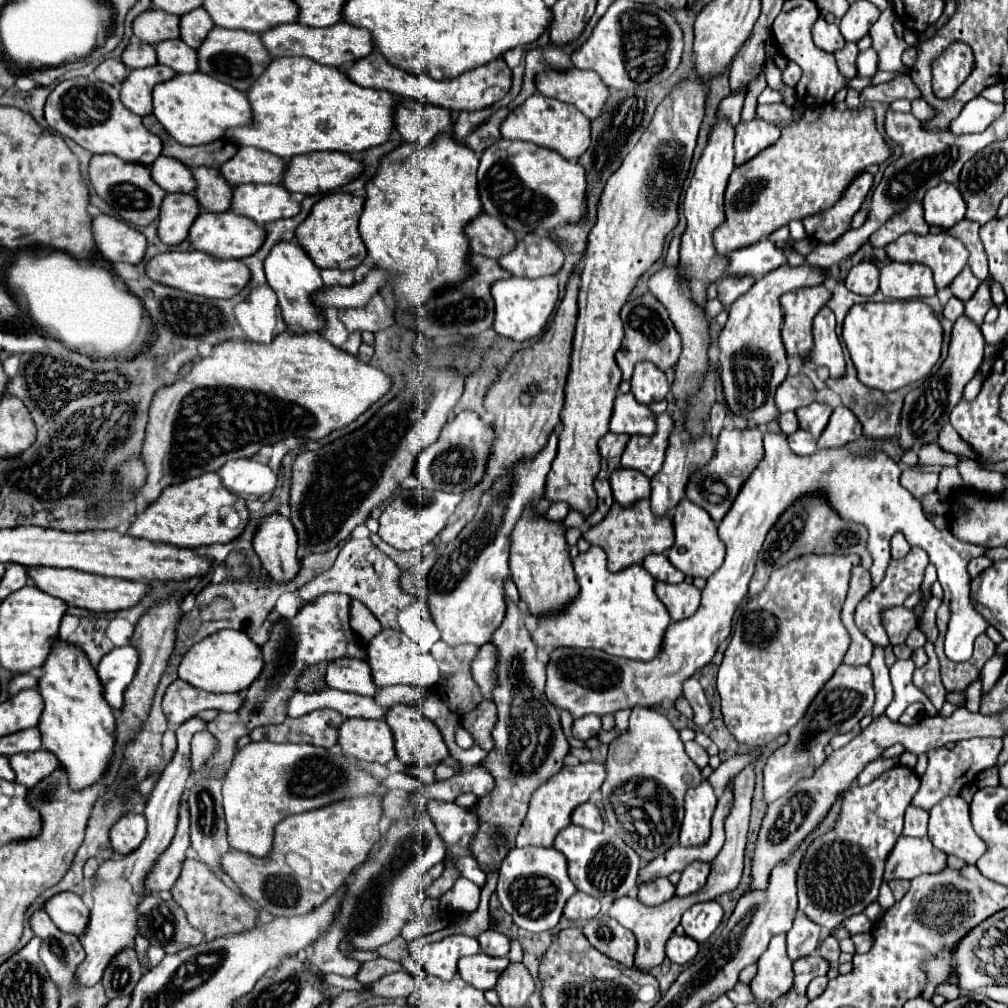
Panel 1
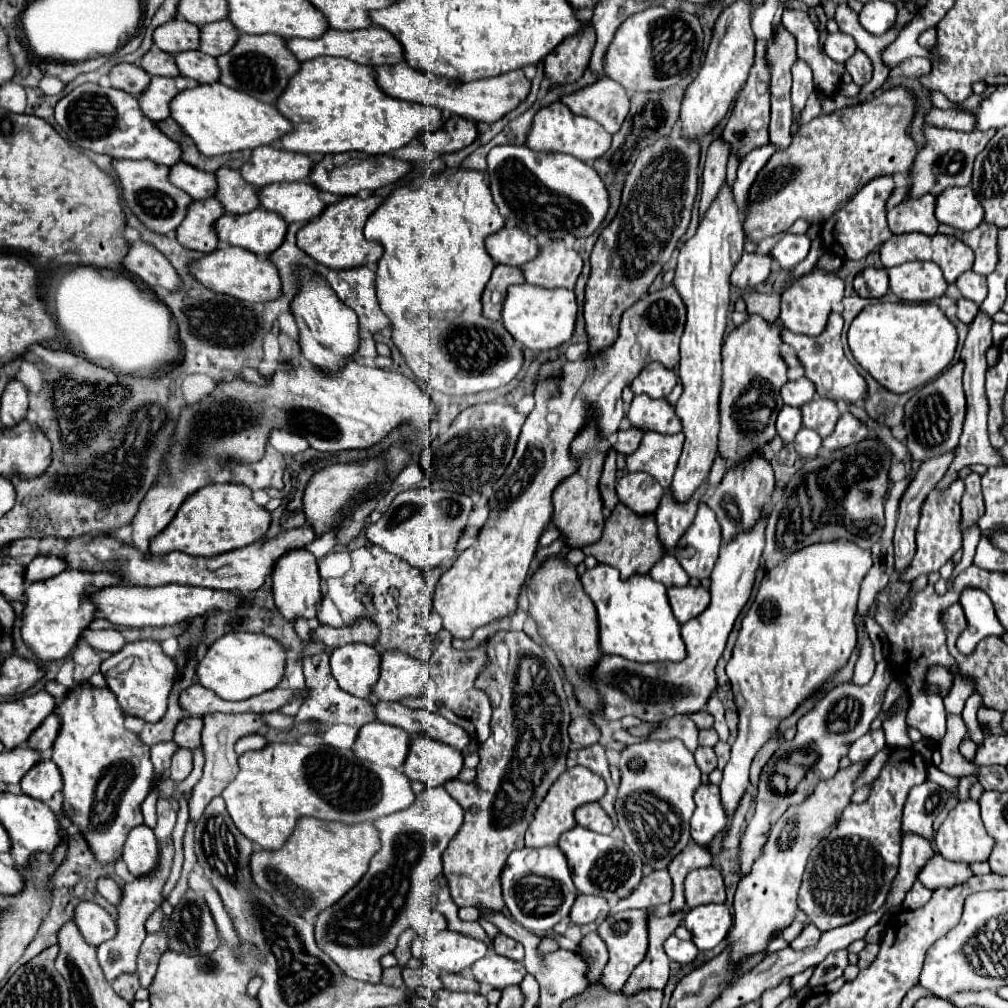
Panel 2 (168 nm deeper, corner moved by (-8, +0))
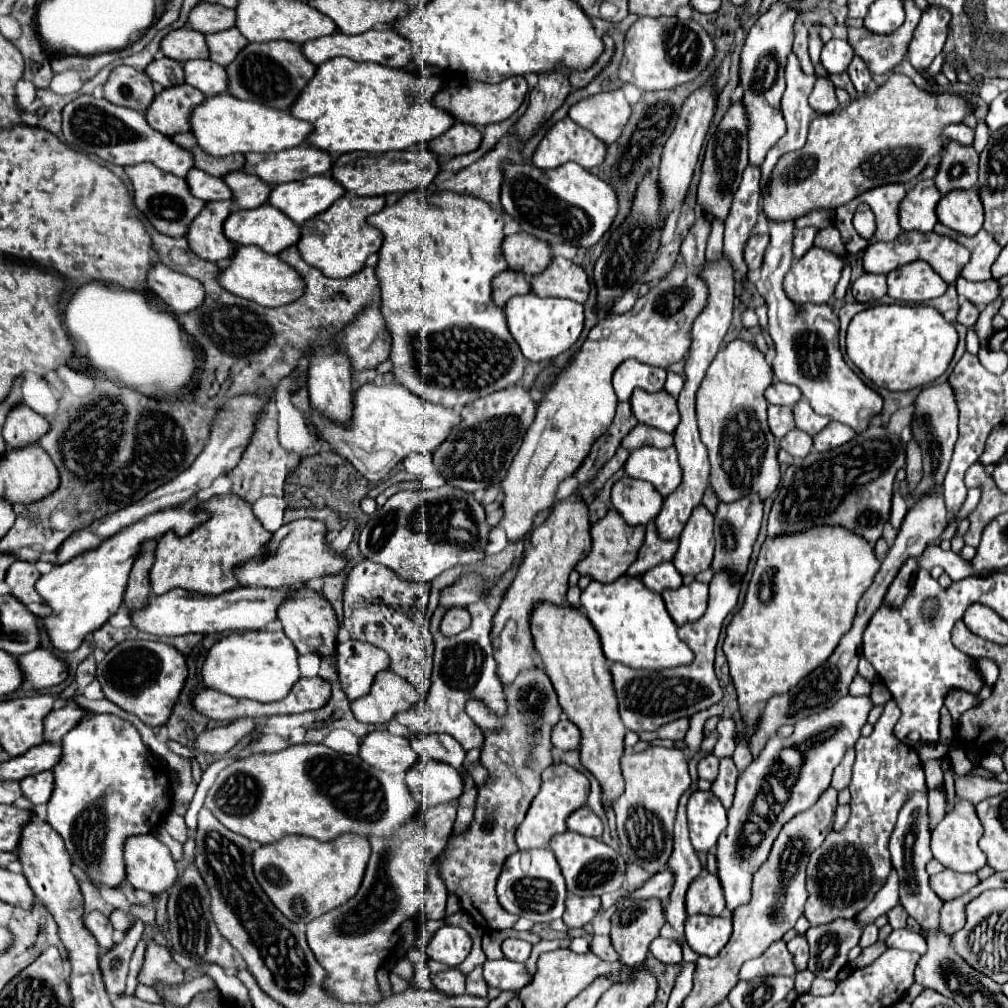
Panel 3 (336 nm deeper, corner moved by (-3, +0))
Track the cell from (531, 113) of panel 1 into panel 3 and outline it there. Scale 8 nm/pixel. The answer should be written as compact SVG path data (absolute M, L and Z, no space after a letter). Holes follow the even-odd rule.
M571 118L555 122L533 152L533 164L539 168L557 168L565 162L577 162L585 170L599 166L605 160L607 144L589 130L579 128Z

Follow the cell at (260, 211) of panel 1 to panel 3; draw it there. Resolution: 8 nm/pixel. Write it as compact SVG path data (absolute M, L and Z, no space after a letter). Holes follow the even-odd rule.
M319 174L297 182L277 184L267 202L301 226L305 220L327 210L343 194L343 186L337 184L329 174Z

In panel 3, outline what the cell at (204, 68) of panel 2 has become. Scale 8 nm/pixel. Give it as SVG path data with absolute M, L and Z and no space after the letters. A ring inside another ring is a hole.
M187 60L183 62L185 82L199 88L205 96L215 96L227 90L227 72L223 66L211 60Z

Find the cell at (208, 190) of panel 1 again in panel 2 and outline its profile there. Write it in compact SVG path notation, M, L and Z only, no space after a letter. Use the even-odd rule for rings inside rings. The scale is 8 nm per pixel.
M220 168L216 172L216 178L218 178L216 198L222 202L222 206L228 214L246 214L260 206L260 200L256 196L258 188L248 184L240 176L240 170Z

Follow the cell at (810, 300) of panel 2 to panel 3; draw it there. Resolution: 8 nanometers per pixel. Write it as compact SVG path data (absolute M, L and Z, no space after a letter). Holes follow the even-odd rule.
M811 248L807 256L795 260L785 276L785 294L803 308L805 304L827 304L833 300L843 260L829 250Z

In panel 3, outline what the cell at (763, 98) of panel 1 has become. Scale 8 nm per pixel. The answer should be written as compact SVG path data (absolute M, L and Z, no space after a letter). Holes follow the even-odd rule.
M775 2L771 8L759 16L747 34L741 52L741 82L743 82L743 104L751 116L749 132L749 162L761 164L775 142L785 134L785 120L781 116L781 96L785 90L785 64L791 54L793 44L793 22L797 20L797 10L785 2Z

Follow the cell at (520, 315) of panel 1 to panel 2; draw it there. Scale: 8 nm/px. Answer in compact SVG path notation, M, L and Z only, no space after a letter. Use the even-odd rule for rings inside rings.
M520 284L508 288L502 320L506 330L514 336L516 342L520 342L528 350L542 352L558 348L572 338L576 326L576 314L578 314L578 304L572 290L566 288L548 290L532 284Z

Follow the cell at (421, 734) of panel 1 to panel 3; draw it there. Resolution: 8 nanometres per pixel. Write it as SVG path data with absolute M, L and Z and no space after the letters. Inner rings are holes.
M419 758L417 764L407 770L407 786L413 792L423 792L423 806L453 802L463 794L461 774L449 764L437 760Z

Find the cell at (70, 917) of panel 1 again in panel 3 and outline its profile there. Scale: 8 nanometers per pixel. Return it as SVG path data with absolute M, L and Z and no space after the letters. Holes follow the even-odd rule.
M89 912L89 914L85 914L83 924L93 934L93 938L97 940L97 944L101 948L111 948L115 944L113 942L113 926L111 926L111 922L109 922L109 918L105 914Z

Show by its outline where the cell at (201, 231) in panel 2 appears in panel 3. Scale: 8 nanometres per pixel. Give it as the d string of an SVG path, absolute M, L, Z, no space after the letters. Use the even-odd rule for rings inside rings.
M231 200L207 202L187 228L189 248L203 260L219 262L231 256L233 244L223 236L223 220L231 214Z

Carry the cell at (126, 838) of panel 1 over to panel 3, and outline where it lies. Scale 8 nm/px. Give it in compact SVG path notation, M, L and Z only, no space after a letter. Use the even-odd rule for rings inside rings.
M153 834L129 836L125 840L127 880L141 890L161 894L177 878L177 862Z

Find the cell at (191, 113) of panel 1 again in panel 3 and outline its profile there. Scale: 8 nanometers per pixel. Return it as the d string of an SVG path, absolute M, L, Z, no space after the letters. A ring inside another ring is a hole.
M215 94L205 98L191 110L189 116L191 132L197 144L211 156L229 156L235 152L279 152L285 148L299 146L313 130L309 122L293 118L287 110L263 106L259 102L247 102L233 98L231 94Z

